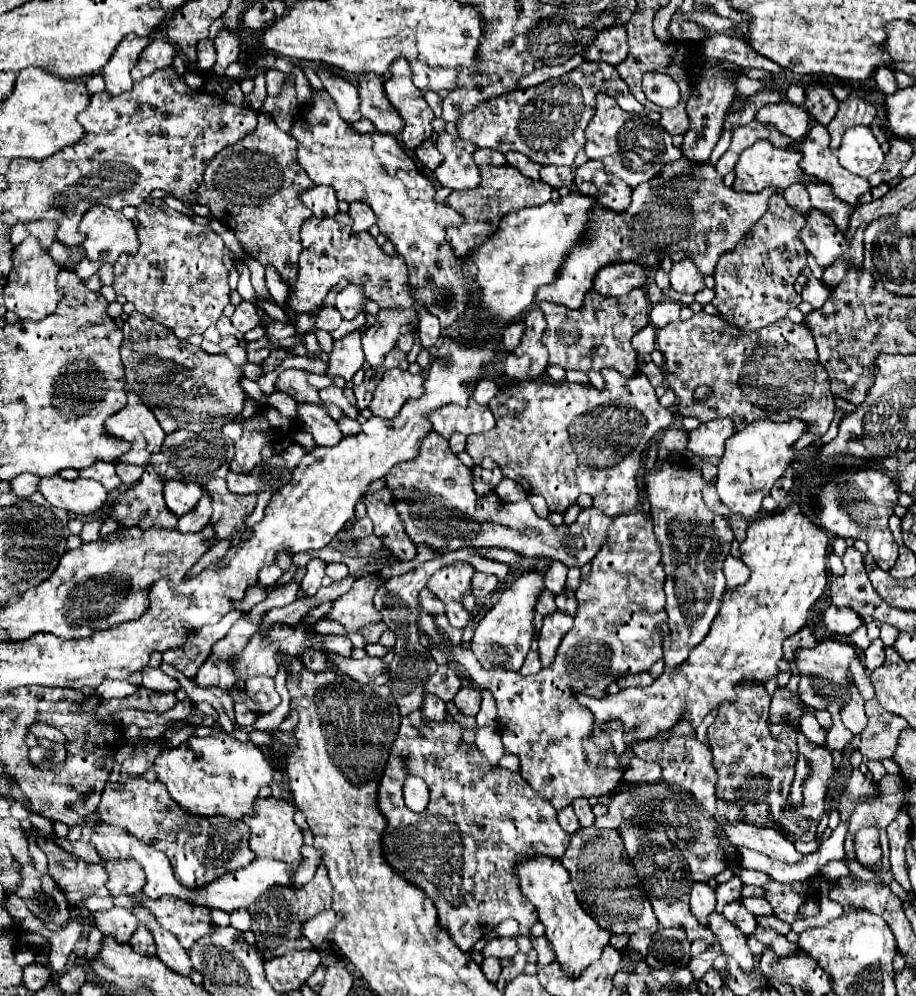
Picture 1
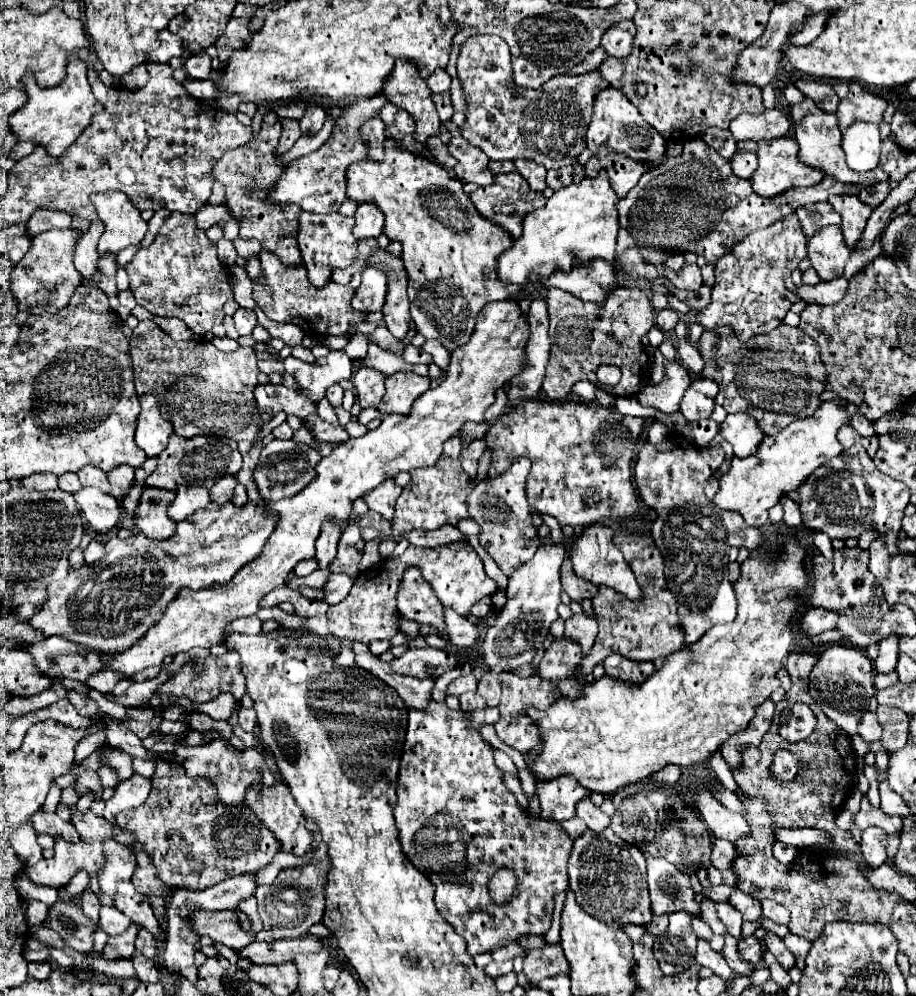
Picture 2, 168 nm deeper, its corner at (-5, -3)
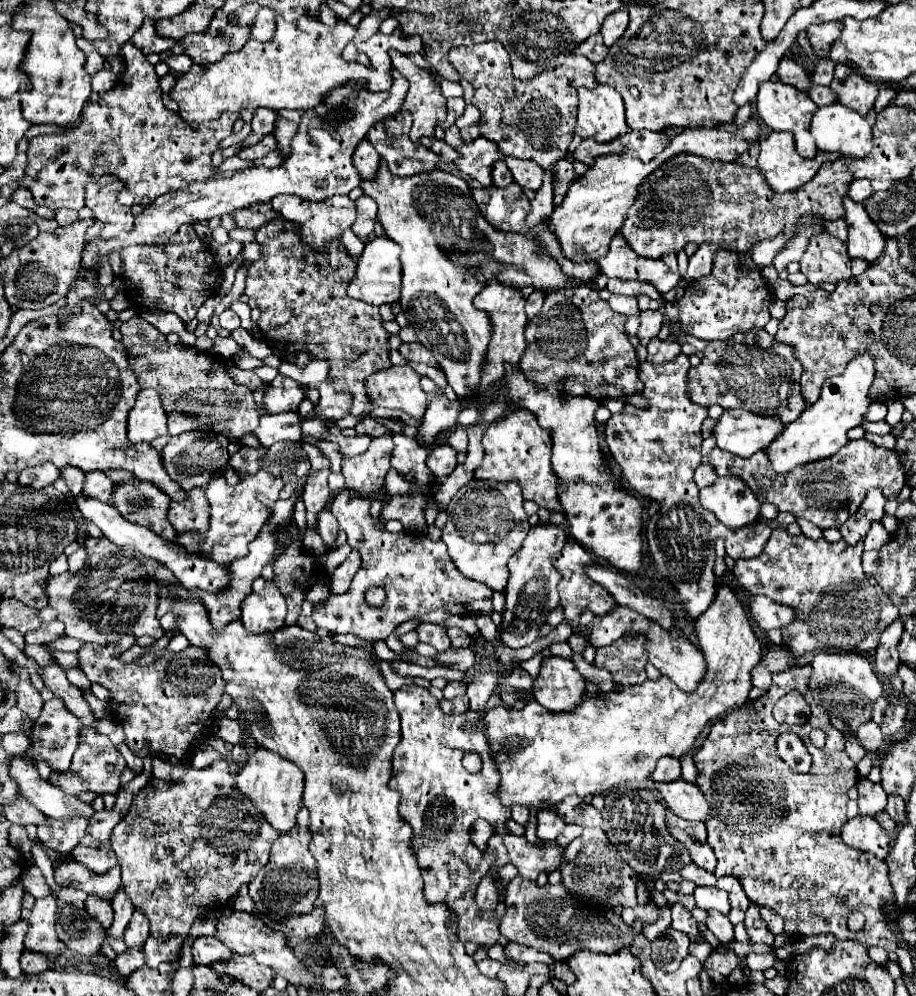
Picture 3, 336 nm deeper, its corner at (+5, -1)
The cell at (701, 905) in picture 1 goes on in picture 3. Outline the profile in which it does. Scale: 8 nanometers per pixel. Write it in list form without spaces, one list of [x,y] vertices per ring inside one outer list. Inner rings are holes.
[[[708,910],[706,926],[718,938],[720,944],[730,944],[734,940],[734,926],[730,924],[726,914],[720,914],[718,910]]]

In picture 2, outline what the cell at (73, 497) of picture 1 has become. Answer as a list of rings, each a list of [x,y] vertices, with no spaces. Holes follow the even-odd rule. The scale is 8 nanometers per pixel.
[[[80,488],[74,492],[79,510],[86,516],[87,524],[90,524],[98,532],[108,532],[114,526],[118,526],[122,508],[118,498],[112,494],[104,494],[100,488]]]

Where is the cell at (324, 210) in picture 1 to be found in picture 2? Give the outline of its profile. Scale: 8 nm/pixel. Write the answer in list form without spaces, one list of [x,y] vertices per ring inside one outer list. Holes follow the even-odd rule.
[[[378,94],[370,98],[358,98],[356,102],[344,106],[344,114],[336,120],[336,128],[332,136],[312,154],[296,158],[290,162],[286,174],[276,182],[272,194],[268,196],[270,202],[274,204],[298,204],[302,210],[308,212],[336,212],[342,200],[346,198],[346,168],[352,162],[364,160],[368,156],[368,148],[364,140],[360,138],[360,124],[362,120],[368,120],[370,116],[378,114],[378,108],[386,104],[388,100]]]

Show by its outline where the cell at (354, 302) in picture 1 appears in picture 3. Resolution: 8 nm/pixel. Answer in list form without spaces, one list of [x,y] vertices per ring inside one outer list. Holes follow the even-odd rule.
[[[374,238],[364,246],[360,254],[356,276],[348,286],[348,294],[356,300],[368,302],[372,306],[382,306],[396,302],[400,298],[402,288],[402,264],[400,264],[400,246],[390,238]]]

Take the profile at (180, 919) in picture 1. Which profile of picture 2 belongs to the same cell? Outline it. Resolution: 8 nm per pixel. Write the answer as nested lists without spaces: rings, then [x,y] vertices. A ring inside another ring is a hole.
[[[196,910],[190,914],[188,924],[198,936],[208,936],[214,942],[220,942],[236,952],[254,942],[254,936],[240,928],[234,910],[222,910],[222,912]]]

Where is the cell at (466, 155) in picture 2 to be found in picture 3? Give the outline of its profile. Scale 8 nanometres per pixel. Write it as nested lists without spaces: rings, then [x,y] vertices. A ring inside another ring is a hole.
[[[476,138],[464,144],[458,152],[460,158],[456,160],[456,166],[472,180],[478,180],[482,186],[490,186],[494,164],[498,160],[504,160],[504,154],[498,150],[498,144],[488,138]]]

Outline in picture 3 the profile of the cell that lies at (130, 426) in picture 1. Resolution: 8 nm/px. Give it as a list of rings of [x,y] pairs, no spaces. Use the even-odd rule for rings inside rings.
[[[146,388],[138,394],[136,404],[128,418],[128,438],[132,442],[152,442],[156,436],[168,434],[166,412],[160,396],[154,388]]]

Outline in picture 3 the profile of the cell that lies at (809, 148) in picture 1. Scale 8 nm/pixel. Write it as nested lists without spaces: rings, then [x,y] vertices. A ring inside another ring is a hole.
[[[762,82],[758,88],[758,98],[756,98],[756,114],[758,118],[766,124],[772,126],[772,130],[786,130],[792,132],[796,138],[796,150],[804,158],[814,158],[818,148],[810,136],[810,118],[816,112],[816,104],[808,98],[806,92],[798,90],[796,86],[788,86],[784,82]]]

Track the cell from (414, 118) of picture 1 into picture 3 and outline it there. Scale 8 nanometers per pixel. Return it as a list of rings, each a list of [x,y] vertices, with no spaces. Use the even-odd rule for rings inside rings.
[[[390,50],[390,60],[392,66],[410,82],[410,90],[402,106],[402,110],[408,110],[414,118],[410,138],[418,142],[422,136],[434,136],[438,122],[444,122],[446,118],[446,98],[442,96],[440,86],[426,68],[416,66],[404,54]]]

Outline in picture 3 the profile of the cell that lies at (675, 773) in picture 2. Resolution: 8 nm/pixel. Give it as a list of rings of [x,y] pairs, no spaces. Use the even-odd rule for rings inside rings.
[[[662,758],[652,774],[652,780],[662,784],[662,782],[672,782],[680,778],[680,762],[676,758]]]

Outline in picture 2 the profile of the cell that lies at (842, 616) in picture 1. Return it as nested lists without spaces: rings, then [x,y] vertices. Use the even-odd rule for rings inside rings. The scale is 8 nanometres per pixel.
[[[810,608],[802,618],[798,618],[798,626],[806,634],[816,636],[826,630],[834,630],[838,624],[838,618],[840,618],[840,614],[836,614],[836,612],[828,612],[824,608]]]

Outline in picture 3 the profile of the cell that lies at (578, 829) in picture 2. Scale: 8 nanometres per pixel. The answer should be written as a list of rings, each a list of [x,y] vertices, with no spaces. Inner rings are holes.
[[[566,826],[562,832],[560,832],[560,836],[556,838],[556,842],[564,848],[564,846],[568,846],[574,838],[578,838],[582,834],[582,828],[580,826]]]

